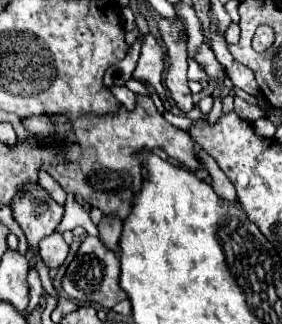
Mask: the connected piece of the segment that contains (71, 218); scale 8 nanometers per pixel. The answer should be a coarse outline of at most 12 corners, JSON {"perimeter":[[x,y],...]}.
{"perimeter":[[72,194],[66,196],[68,212],[56,232],[84,226],[98,236],[98,226],[90,220],[86,208]]}

